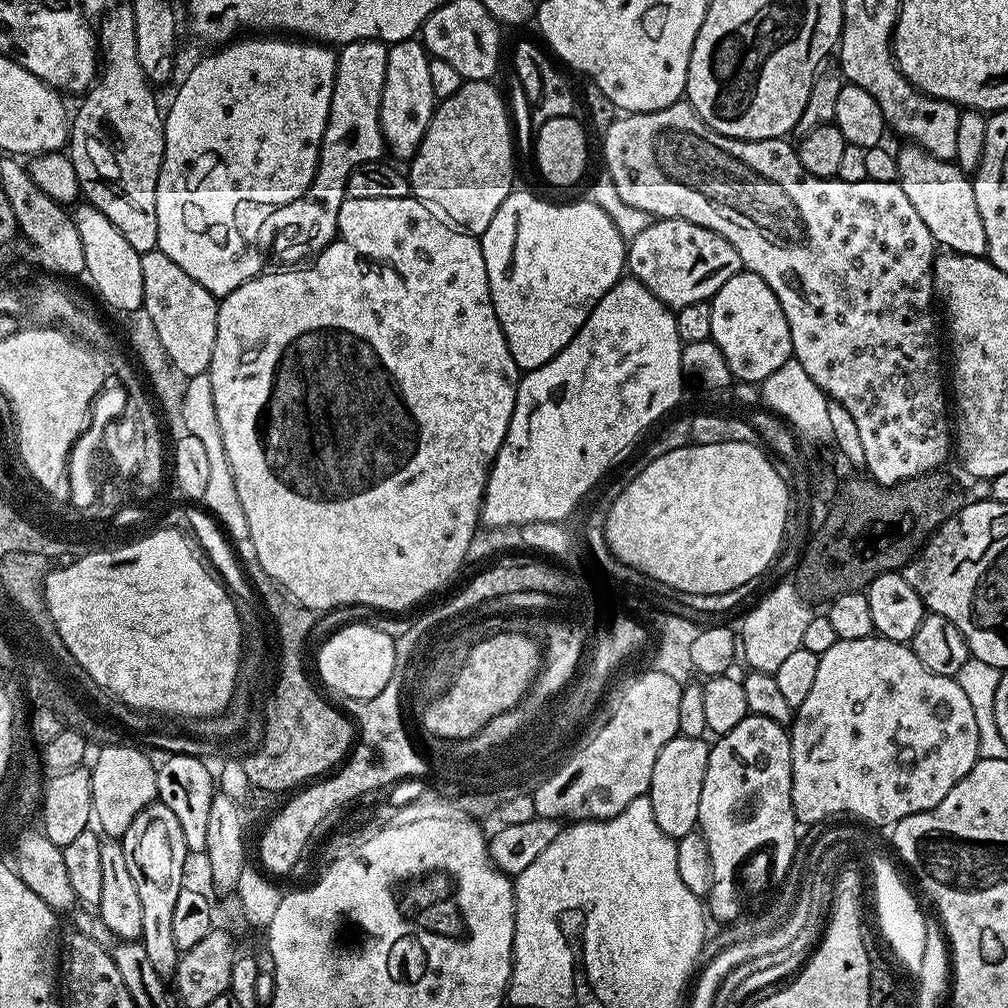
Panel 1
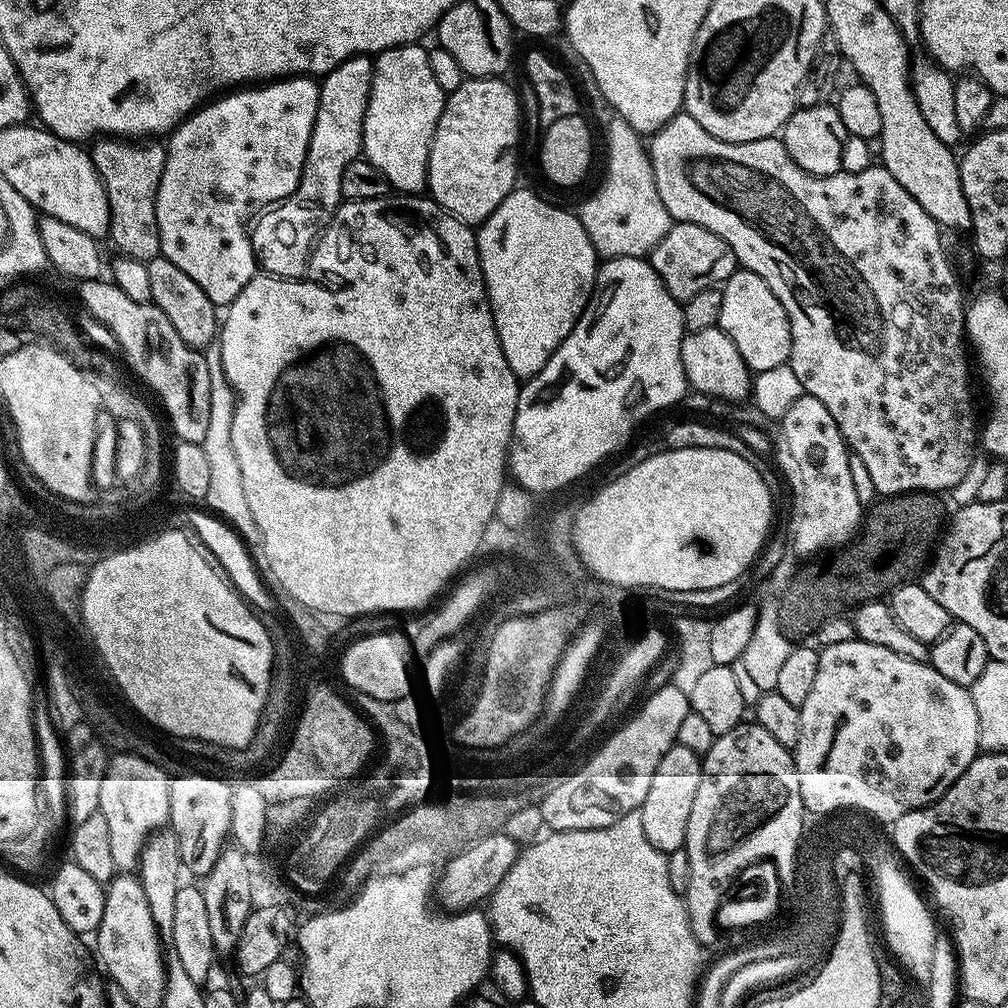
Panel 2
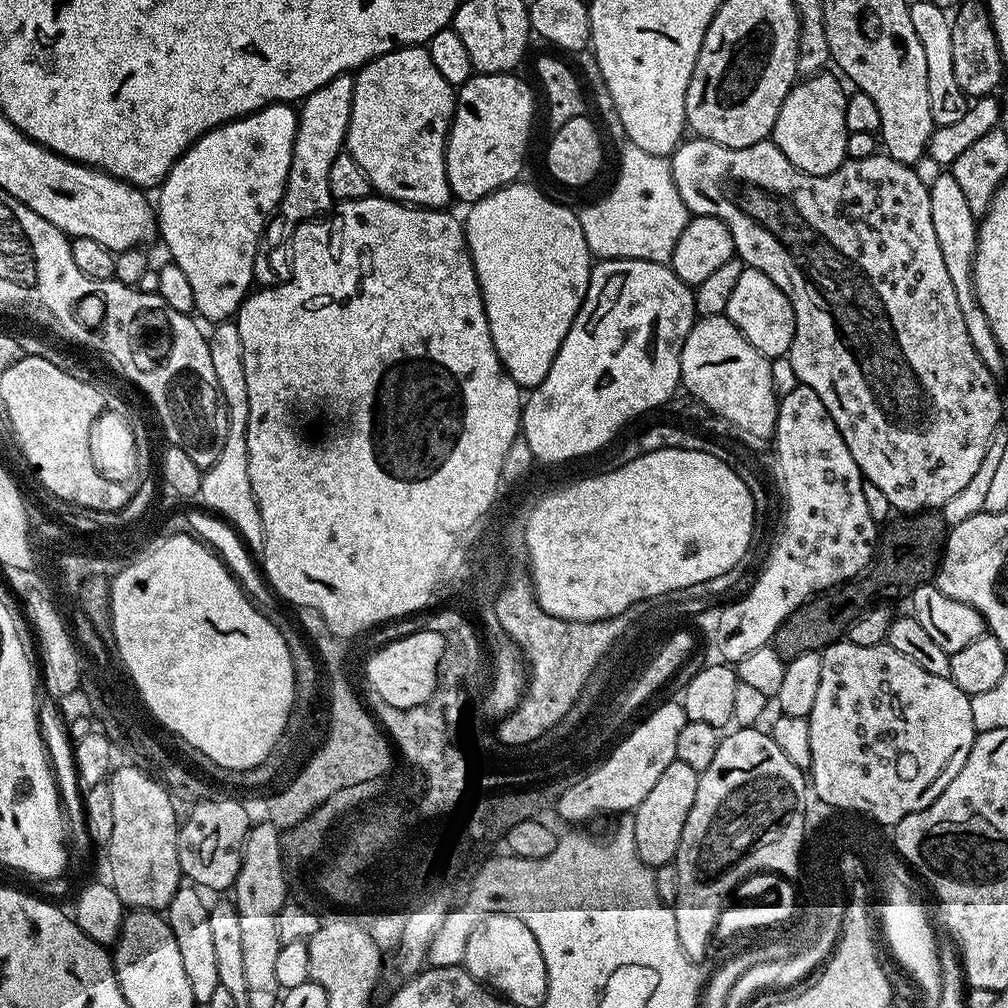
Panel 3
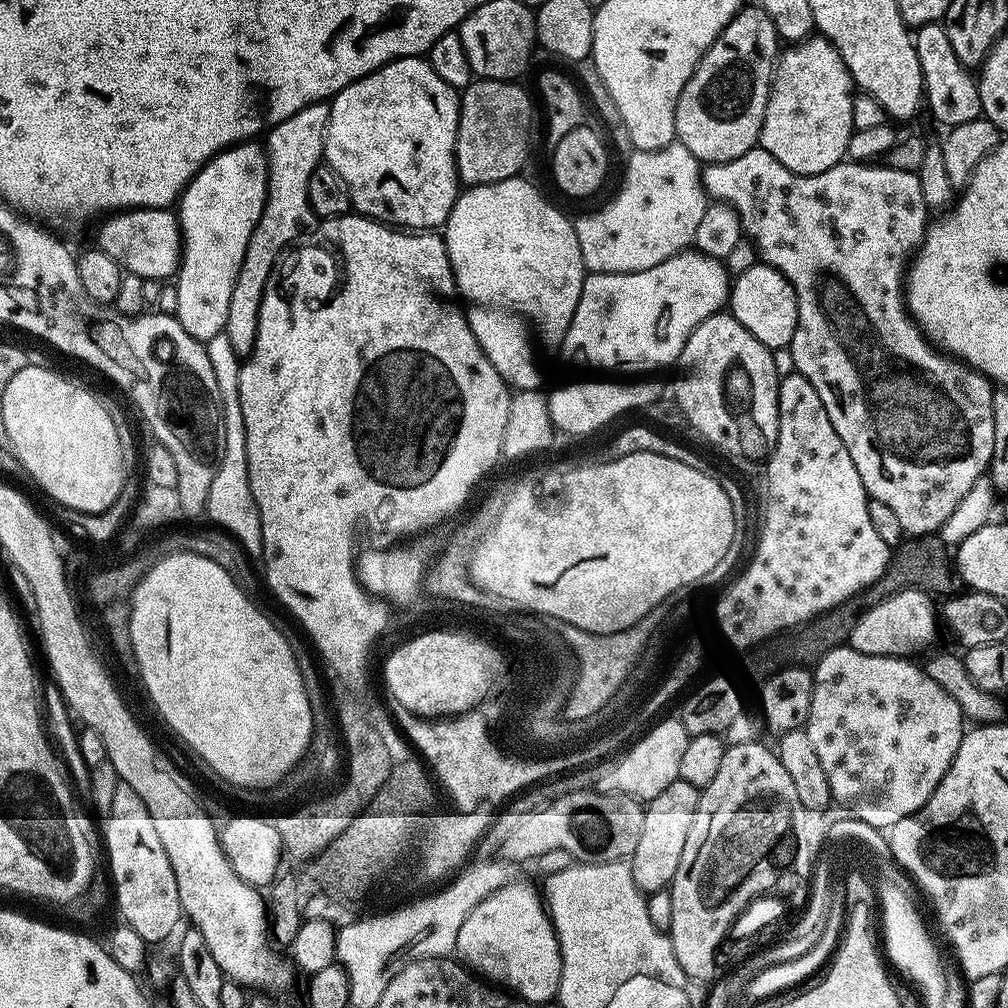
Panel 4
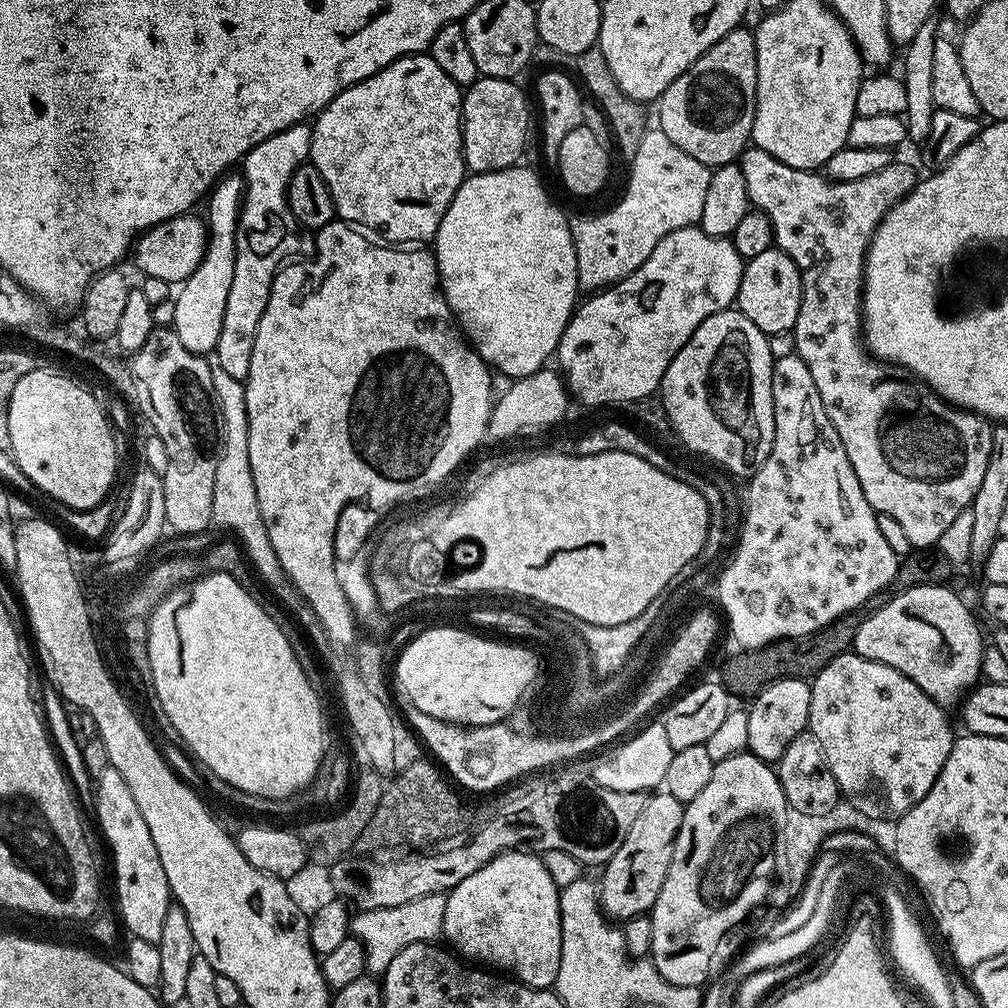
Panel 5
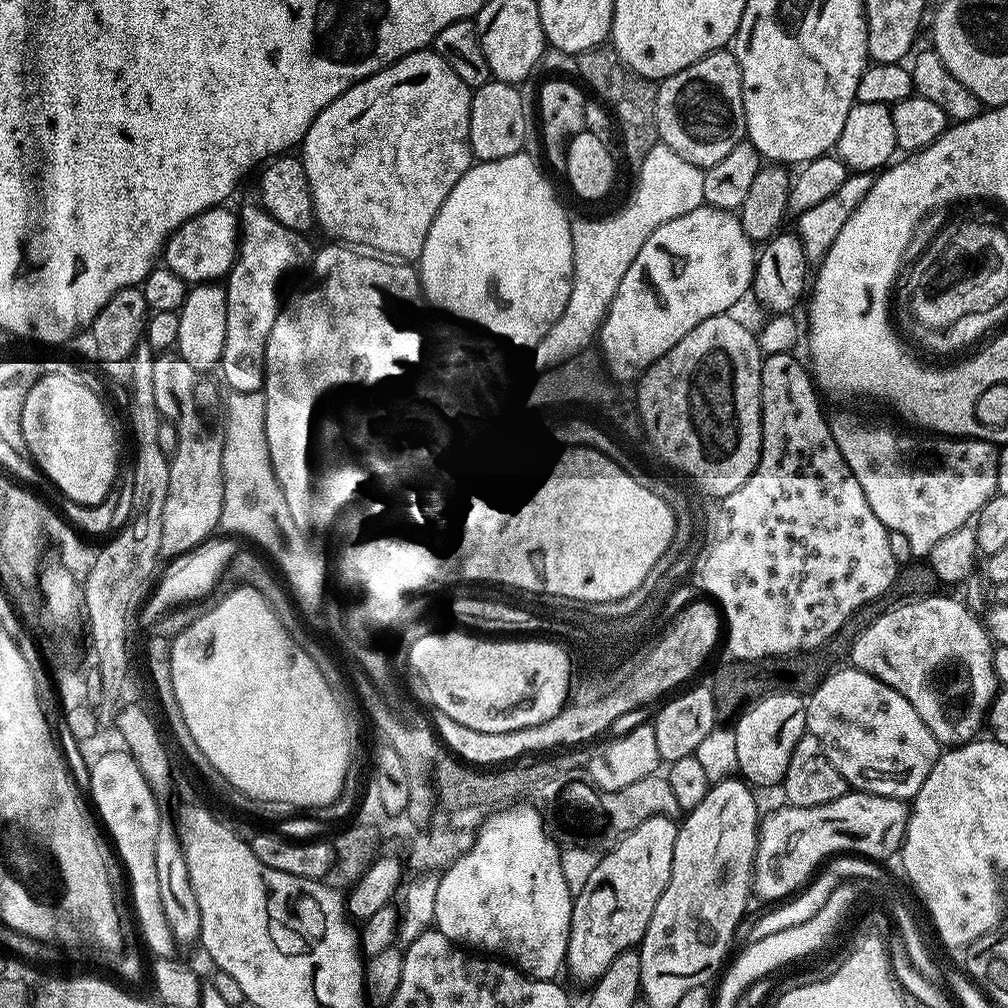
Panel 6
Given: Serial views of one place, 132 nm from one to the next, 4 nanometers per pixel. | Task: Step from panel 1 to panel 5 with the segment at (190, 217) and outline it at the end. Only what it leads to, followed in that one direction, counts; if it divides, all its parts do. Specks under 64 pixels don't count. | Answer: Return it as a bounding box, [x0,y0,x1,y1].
[171,175,245,353]

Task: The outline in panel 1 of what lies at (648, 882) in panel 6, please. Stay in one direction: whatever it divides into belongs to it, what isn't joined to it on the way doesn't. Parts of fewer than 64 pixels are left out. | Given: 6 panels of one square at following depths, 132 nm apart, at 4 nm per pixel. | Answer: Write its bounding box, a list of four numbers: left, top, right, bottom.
[646,734,709,841]

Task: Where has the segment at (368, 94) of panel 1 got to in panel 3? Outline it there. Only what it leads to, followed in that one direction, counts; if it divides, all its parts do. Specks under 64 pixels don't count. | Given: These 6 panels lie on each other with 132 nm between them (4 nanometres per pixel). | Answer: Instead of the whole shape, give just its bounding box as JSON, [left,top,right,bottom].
[279,75,354,222]

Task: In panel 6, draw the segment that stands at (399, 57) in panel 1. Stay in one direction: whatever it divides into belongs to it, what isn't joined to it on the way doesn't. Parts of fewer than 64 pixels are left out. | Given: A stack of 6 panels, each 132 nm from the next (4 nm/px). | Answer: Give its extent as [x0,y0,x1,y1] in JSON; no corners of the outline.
[302,50,474,262]

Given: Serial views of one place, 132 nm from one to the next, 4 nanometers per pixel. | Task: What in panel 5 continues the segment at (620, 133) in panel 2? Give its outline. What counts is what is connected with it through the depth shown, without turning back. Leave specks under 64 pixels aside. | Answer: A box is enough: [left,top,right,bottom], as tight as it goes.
[572,130,713,290]

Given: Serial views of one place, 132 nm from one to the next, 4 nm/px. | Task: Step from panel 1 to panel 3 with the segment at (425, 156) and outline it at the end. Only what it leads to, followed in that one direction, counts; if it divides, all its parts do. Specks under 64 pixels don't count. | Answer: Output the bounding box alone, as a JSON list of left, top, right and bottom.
[444,72,535,206]

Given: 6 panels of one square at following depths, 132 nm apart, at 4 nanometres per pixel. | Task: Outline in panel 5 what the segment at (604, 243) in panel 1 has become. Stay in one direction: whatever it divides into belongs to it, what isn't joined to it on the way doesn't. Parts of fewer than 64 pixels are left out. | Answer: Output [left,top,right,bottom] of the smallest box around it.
[434,166,581,378]

